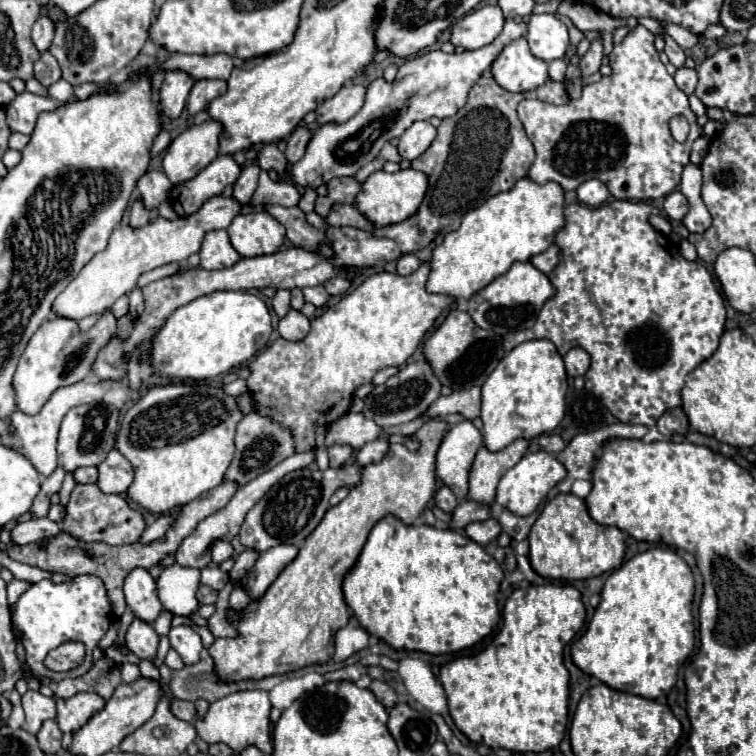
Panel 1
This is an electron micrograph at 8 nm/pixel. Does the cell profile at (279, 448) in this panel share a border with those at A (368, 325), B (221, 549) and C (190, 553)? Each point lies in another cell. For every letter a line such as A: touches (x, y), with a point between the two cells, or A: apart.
A: touches (279, 425)
B: apart
C: touches (267, 470)

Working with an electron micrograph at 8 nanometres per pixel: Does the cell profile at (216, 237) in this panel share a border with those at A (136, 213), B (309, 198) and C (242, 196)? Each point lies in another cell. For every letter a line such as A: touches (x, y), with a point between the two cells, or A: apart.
A: apart
B: apart
C: apart

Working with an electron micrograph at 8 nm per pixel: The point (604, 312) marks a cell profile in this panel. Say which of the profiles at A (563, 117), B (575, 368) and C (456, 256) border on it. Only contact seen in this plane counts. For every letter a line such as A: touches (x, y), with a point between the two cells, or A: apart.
A: touches (632, 200)
B: touches (587, 353)
C: touches (563, 223)

